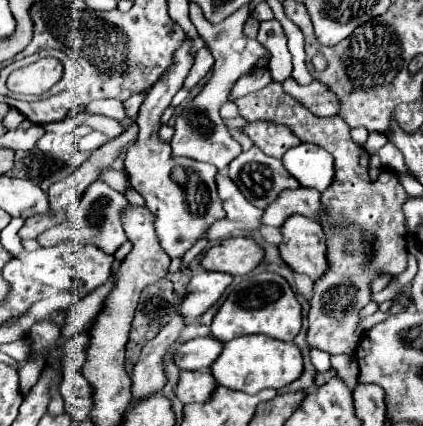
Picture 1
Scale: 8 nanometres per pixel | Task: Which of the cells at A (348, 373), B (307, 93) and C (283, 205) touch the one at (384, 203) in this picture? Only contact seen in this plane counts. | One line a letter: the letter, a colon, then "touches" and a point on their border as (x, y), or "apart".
A: touches (342, 353)
B: touches (305, 104)
C: touches (320, 206)

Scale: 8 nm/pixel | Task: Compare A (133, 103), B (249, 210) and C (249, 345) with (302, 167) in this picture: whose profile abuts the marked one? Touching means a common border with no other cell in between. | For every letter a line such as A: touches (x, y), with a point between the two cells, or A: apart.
A: apart
B: apart
C: apart

